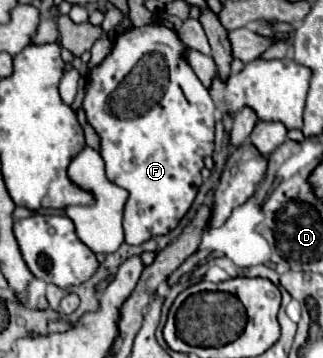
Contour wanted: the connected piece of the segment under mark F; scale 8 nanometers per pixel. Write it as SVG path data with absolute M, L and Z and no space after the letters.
M153 22L119 34L107 58L89 70L83 108L89 124L101 136L101 158L105 160L107 178L129 192L123 220L127 244L143 244L149 238L169 234L179 224L201 186L203 156L213 154L215 104L185 60L185 52L187 46L173 28Z

